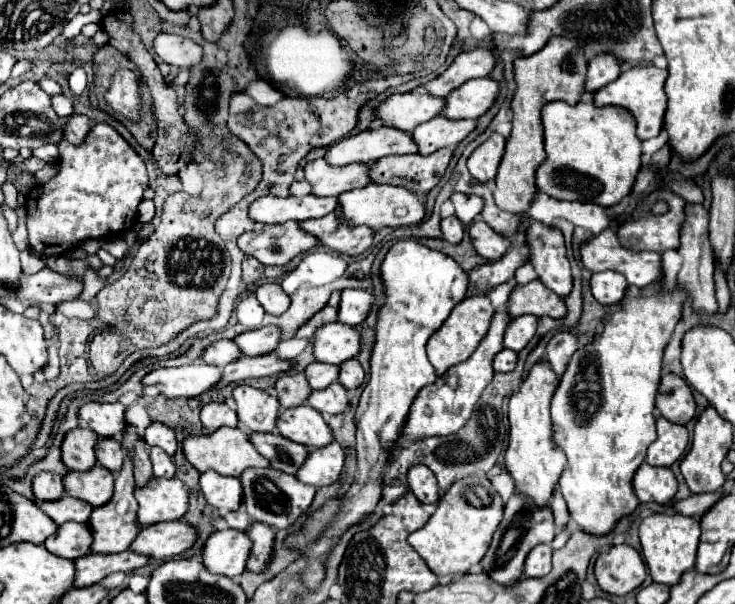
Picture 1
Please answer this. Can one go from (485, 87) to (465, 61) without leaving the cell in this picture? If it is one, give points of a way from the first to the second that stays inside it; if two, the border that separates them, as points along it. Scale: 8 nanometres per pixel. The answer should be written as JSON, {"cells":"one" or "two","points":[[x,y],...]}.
{"cells":"two","points":[[444,97],[452,93],[452,90],[455,90],[458,86],[464,85],[464,82],[468,80],[489,77]]}

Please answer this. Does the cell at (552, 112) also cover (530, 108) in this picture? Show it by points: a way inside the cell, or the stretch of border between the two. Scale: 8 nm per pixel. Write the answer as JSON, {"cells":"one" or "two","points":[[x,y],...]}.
{"cells":"two","points":[[537,190],[535,183],[536,168],[546,159],[541,109],[544,107],[544,104],[553,101],[563,100],[573,105],[581,102]]}

